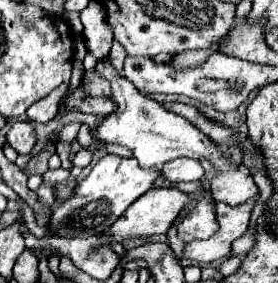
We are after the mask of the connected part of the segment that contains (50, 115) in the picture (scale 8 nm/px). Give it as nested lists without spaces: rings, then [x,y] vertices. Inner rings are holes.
[[[62,85],[62,89],[56,89],[50,97],[44,97],[42,101],[34,103],[30,107],[30,115],[28,117],[38,121],[38,123],[48,123],[50,119],[54,119],[56,113],[58,113],[58,103],[60,103],[60,99],[62,99],[66,89],[68,89],[68,85]]]

